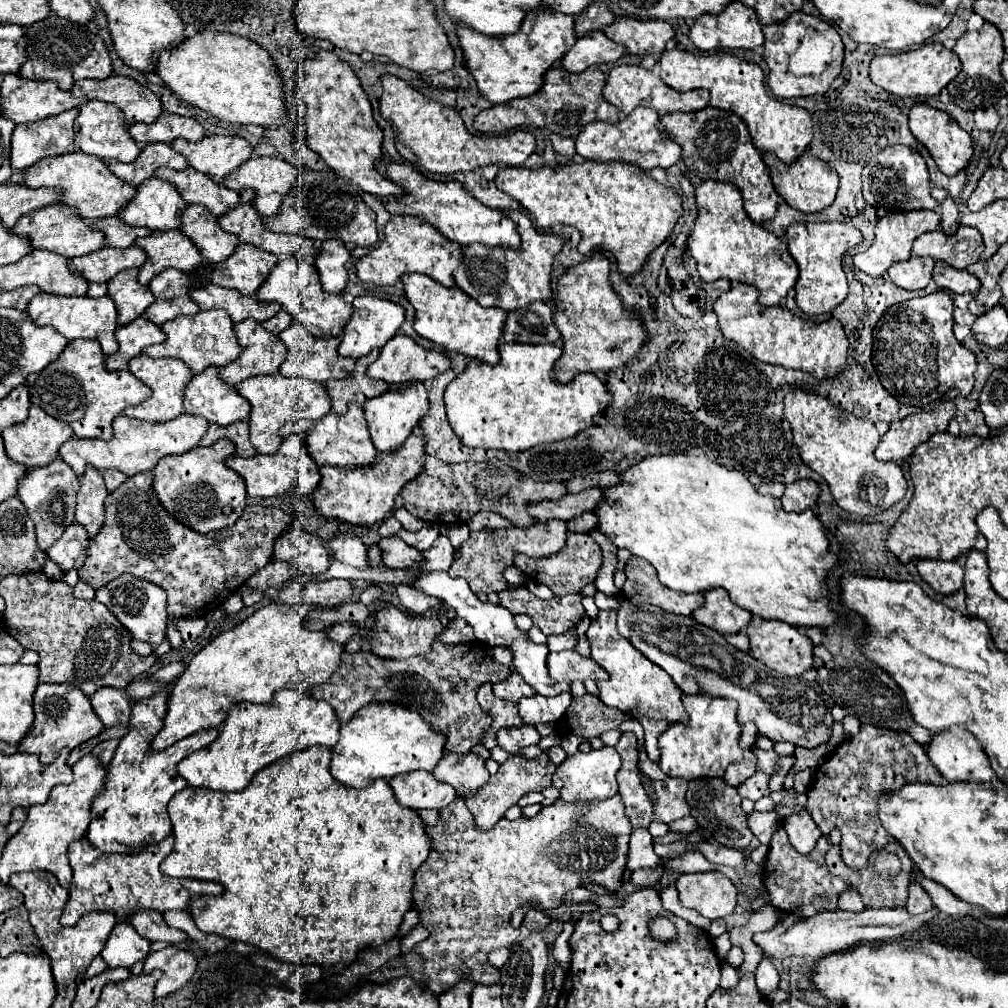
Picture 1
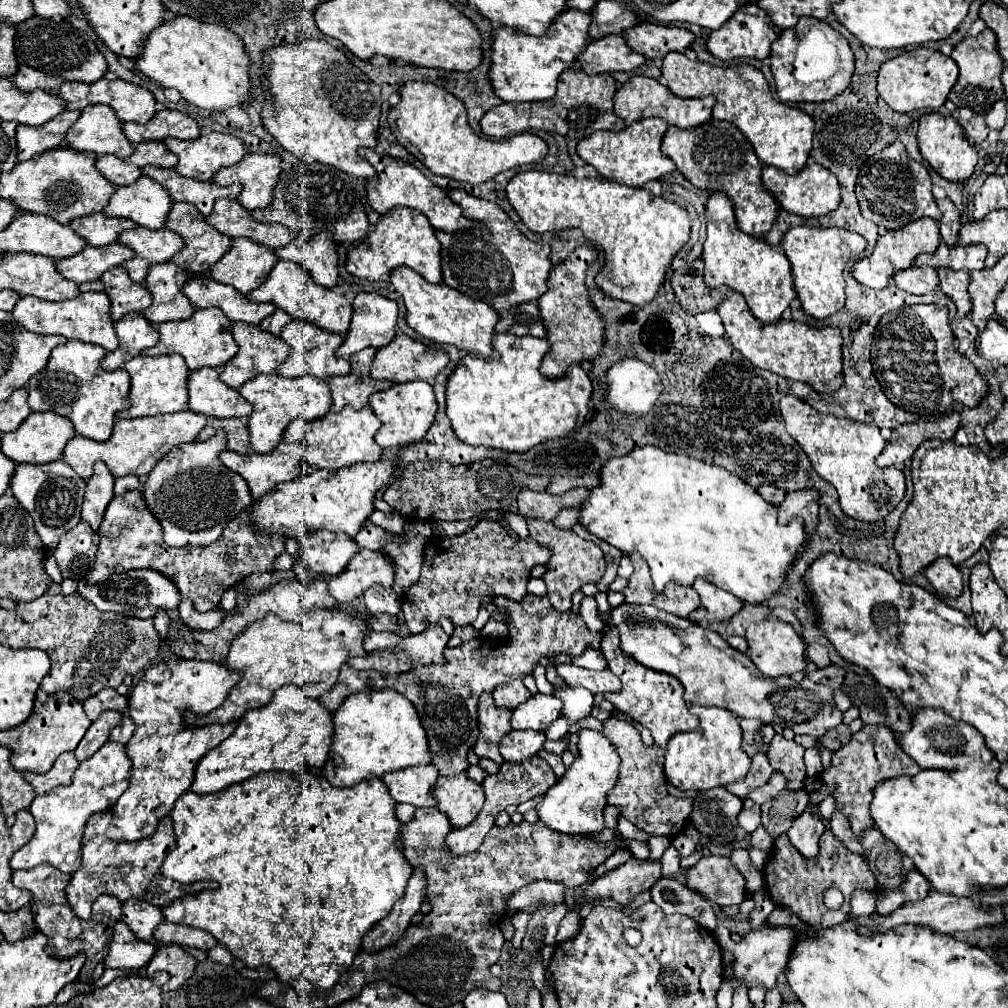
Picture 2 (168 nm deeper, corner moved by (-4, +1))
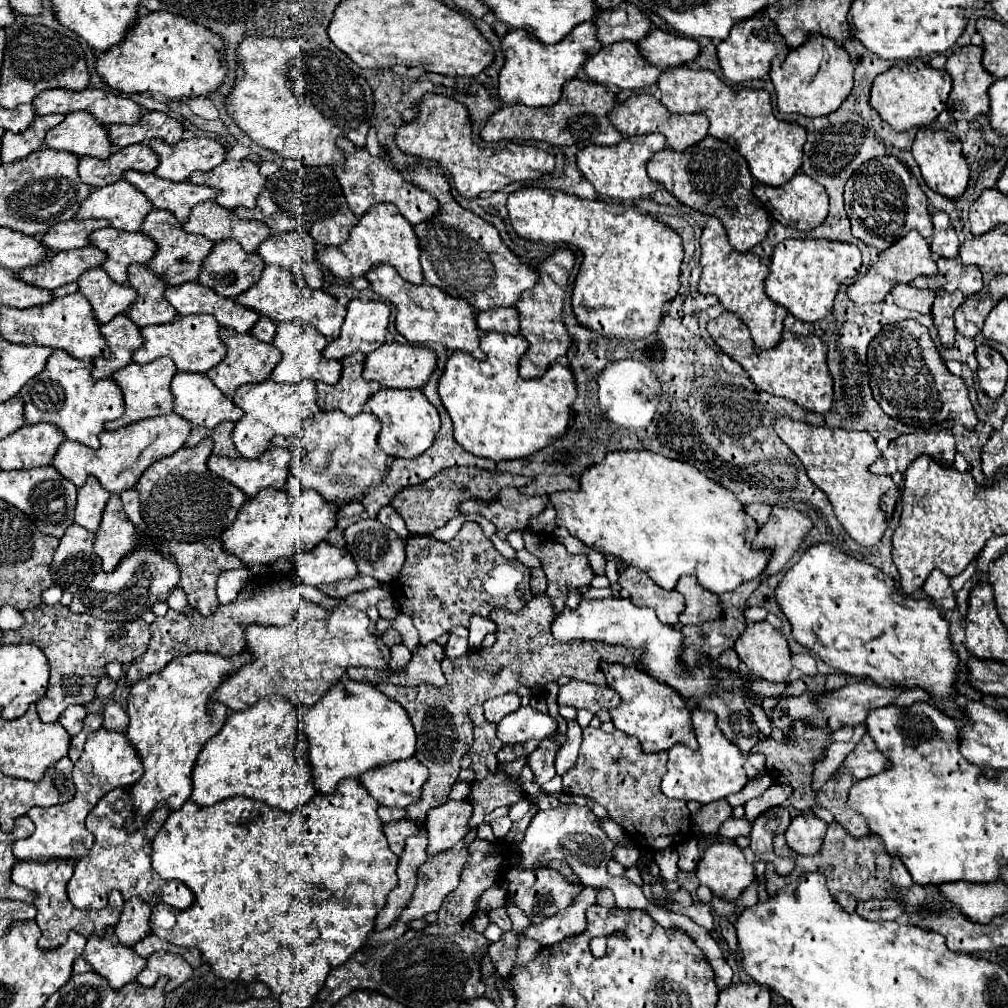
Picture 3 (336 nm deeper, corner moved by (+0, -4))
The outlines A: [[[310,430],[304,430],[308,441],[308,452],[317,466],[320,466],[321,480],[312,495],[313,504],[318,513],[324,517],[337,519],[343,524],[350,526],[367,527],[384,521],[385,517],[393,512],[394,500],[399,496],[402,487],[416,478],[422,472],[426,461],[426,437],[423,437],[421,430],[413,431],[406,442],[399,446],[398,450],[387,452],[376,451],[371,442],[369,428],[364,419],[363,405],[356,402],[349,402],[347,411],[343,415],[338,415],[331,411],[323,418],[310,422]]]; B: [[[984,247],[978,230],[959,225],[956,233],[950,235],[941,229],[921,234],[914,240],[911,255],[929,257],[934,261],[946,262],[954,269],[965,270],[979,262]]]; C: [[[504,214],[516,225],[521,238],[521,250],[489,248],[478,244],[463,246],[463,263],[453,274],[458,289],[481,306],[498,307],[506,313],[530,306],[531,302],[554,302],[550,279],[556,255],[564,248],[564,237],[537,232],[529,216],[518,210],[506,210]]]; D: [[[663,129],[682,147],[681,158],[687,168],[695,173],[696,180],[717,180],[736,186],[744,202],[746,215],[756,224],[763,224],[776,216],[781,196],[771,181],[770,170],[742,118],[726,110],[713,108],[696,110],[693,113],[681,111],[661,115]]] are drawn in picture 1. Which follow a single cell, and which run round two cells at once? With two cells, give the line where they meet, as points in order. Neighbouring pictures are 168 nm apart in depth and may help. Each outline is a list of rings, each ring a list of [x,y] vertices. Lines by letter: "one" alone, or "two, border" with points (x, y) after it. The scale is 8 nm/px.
A: two, border (377, 451), (373, 460), (367, 465), (350, 468), (329, 464), (320, 466)
B: one
C: one
D: one

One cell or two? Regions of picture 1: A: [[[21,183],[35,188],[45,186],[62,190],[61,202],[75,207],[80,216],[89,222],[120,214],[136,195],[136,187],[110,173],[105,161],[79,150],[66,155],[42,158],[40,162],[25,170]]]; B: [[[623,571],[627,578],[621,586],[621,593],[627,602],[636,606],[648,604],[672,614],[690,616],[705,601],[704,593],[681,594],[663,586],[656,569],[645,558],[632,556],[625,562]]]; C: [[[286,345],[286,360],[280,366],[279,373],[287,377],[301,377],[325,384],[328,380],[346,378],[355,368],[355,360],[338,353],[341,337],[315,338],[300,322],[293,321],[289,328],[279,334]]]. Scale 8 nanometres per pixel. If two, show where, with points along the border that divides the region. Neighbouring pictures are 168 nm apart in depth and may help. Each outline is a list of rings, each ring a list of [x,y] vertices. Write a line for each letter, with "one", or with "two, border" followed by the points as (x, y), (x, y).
A: one
B: one
C: one

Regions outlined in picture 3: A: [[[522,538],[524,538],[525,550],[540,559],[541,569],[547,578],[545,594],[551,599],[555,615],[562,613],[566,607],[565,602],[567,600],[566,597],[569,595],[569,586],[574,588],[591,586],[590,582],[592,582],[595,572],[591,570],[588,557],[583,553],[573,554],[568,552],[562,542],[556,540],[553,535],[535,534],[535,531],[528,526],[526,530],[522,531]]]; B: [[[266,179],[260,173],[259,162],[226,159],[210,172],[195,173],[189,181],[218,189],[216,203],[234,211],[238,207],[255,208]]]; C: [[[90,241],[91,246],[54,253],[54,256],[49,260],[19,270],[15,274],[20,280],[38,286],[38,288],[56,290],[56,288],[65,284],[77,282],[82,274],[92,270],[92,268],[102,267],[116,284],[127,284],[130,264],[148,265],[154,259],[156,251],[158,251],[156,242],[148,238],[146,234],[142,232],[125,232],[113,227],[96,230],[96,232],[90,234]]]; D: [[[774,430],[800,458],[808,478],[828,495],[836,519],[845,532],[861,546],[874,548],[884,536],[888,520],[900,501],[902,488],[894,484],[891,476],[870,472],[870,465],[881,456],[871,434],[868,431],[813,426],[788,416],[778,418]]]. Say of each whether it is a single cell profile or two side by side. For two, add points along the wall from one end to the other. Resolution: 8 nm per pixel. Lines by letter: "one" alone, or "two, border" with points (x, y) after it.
A: one
B: one
C: two, border (91, 245), (94, 244), (106, 255), (101, 266)
D: one

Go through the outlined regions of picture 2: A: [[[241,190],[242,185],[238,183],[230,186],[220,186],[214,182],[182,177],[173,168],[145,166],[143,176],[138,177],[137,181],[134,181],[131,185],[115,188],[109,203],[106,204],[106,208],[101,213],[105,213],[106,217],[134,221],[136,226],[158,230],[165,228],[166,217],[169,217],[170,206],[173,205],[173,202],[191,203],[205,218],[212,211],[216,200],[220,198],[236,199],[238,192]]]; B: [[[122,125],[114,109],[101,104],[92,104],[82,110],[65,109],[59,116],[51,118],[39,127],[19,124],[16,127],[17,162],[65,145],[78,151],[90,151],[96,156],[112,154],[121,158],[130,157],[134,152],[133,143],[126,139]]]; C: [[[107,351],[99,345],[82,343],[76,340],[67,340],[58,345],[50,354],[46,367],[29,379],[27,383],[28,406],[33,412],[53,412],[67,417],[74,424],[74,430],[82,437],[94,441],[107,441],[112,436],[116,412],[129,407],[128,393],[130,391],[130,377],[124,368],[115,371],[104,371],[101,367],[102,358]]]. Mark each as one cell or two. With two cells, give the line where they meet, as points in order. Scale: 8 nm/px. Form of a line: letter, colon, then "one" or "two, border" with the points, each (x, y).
A: two, border (143, 176), (149, 176), (155, 180), (173, 201)
B: two, border (81, 110), (64, 135), (64, 142), (66, 144)
C: one

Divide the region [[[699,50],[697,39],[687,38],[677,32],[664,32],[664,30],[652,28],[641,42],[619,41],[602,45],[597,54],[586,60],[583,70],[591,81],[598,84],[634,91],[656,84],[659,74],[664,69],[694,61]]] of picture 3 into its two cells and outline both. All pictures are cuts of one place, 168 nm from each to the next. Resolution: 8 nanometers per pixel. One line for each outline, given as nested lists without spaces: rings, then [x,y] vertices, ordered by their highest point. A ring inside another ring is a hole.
[[[656,28],[637,42],[637,48],[642,58],[660,71],[694,61],[700,50],[697,39]]]
[[[619,41],[613,44],[602,45],[597,54],[594,54],[586,60],[583,70],[591,81],[604,86],[614,86],[620,89],[635,90],[642,87],[648,87],[656,84],[659,74],[659,67],[651,66],[640,55],[637,43],[629,41]]]

